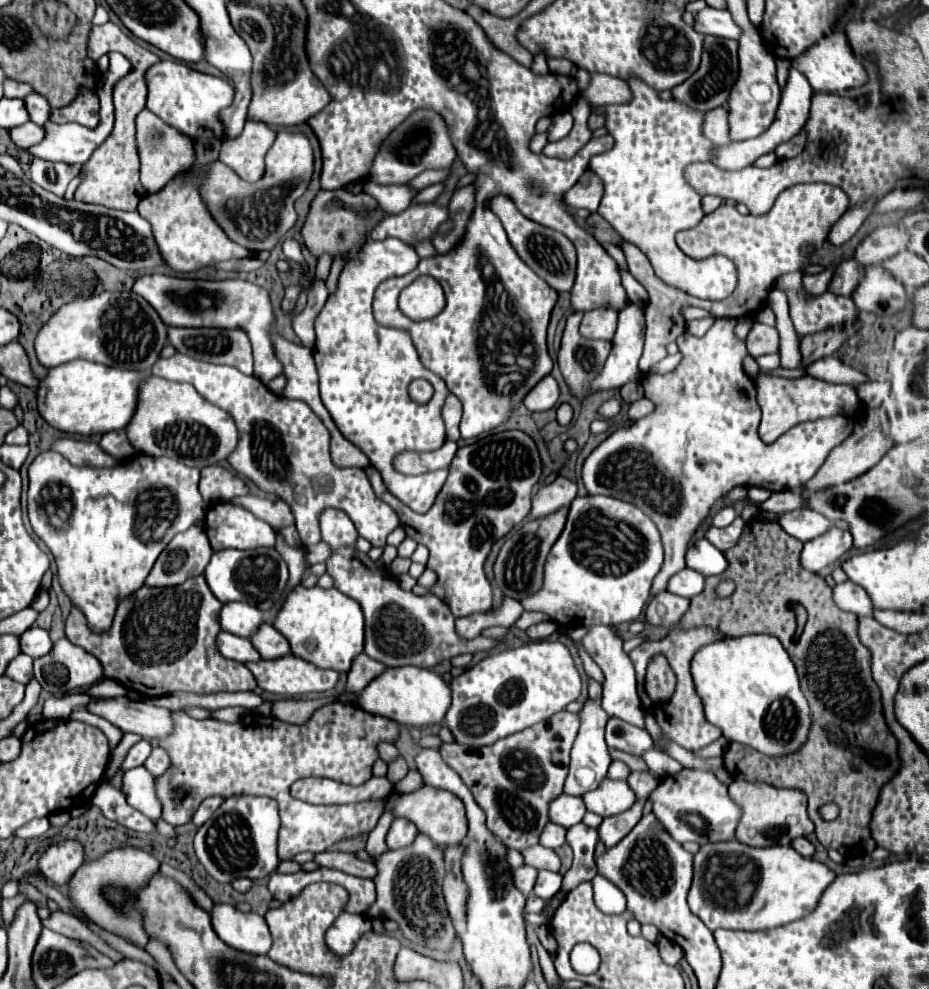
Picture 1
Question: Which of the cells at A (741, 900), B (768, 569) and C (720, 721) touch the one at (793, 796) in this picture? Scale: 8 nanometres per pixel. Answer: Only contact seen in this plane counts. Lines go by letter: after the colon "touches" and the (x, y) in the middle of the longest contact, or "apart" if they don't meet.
A: touches (760, 846)
B: touches (784, 787)
C: apart

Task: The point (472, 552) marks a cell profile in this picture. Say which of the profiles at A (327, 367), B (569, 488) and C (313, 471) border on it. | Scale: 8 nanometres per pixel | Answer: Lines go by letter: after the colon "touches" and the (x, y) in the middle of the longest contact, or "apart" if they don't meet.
A: touches (402, 501)
B: touches (531, 499)
C: touches (380, 498)

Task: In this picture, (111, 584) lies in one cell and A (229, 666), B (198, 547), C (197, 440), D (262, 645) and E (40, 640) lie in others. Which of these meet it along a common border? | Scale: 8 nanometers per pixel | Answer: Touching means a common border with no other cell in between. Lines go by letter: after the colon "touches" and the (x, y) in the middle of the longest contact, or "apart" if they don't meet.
A: touches (113, 617)
B: touches (164, 549)
C: touches (169, 457)
D: apart
E: apart

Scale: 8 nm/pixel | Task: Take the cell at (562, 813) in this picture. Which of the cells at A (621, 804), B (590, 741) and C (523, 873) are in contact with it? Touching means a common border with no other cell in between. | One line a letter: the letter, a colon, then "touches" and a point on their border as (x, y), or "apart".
A: touches (584, 805)
B: touches (571, 795)
C: apart

